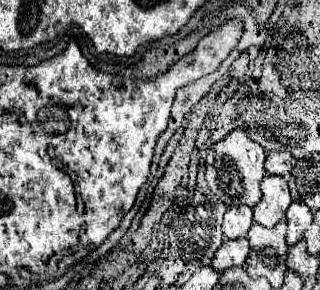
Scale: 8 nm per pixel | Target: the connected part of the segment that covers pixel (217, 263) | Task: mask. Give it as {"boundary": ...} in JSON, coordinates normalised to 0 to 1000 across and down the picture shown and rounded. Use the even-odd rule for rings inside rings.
{"boundary":[[[769,817],[756,824],[731,824],[731,831],[700,831],[694,852],[669,872],[669,893],[663,893],[663,921],[675,934],[700,934],[700,928],[719,928],[731,914],[763,914],[769,900],[769,879],[775,879],[775,838],[769,838]]]}

